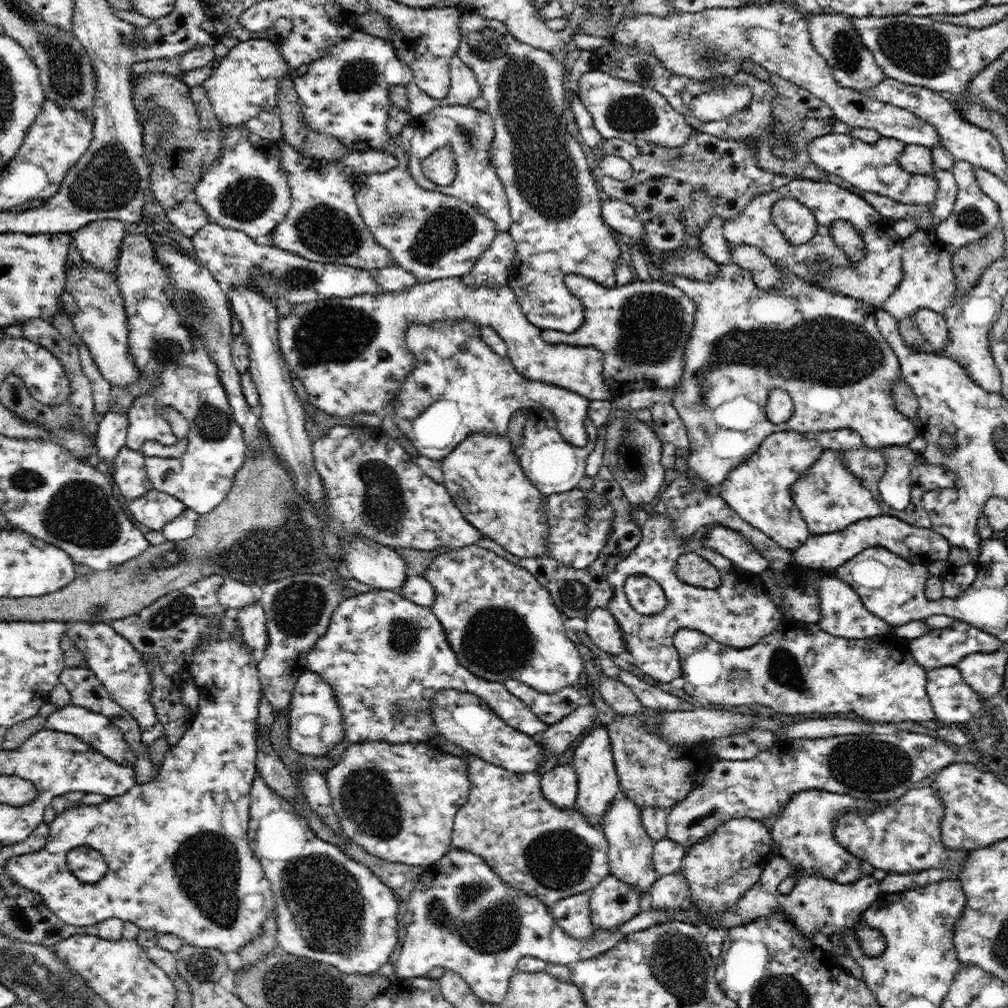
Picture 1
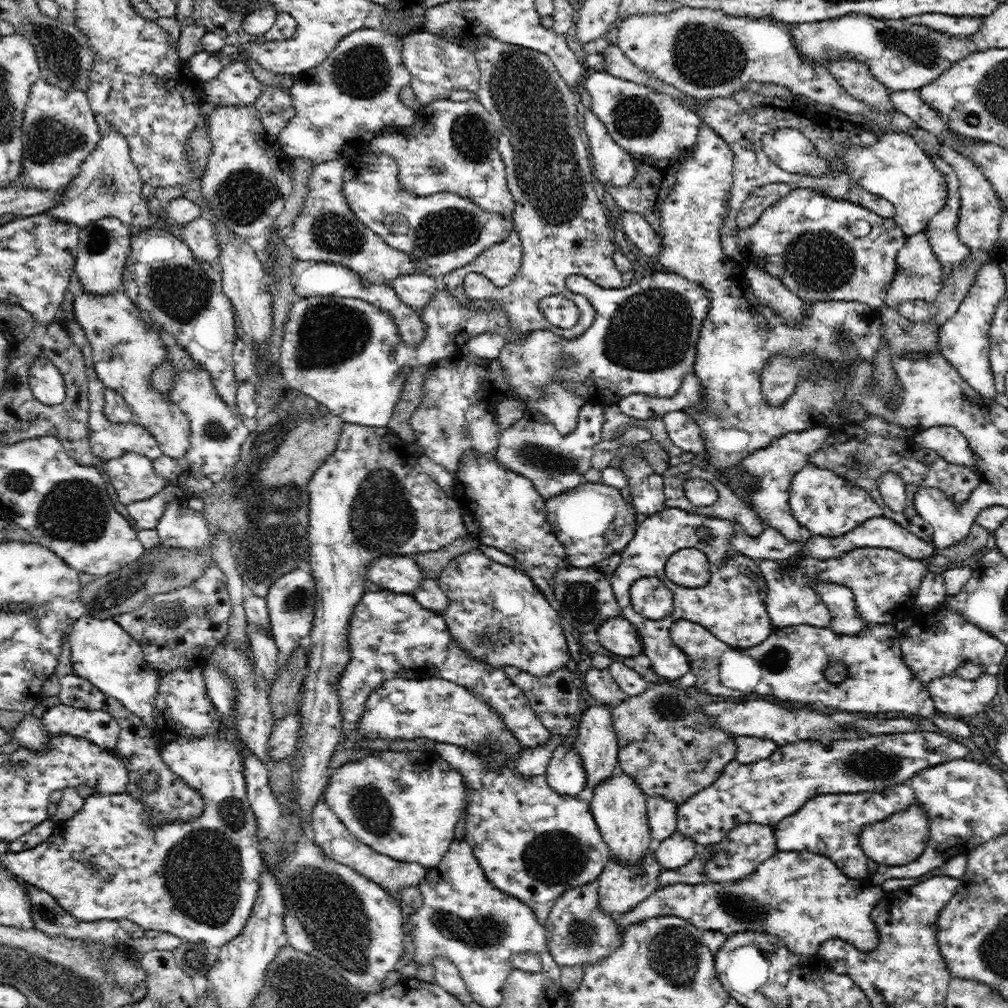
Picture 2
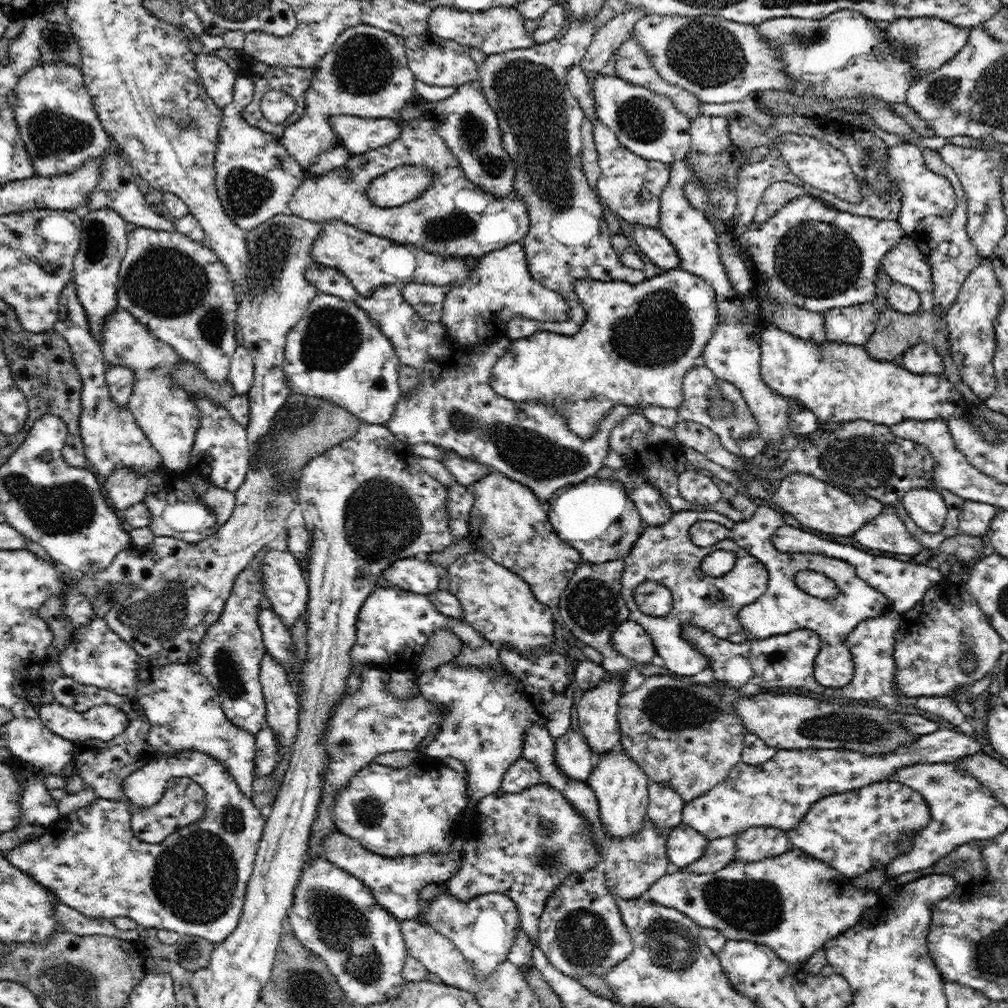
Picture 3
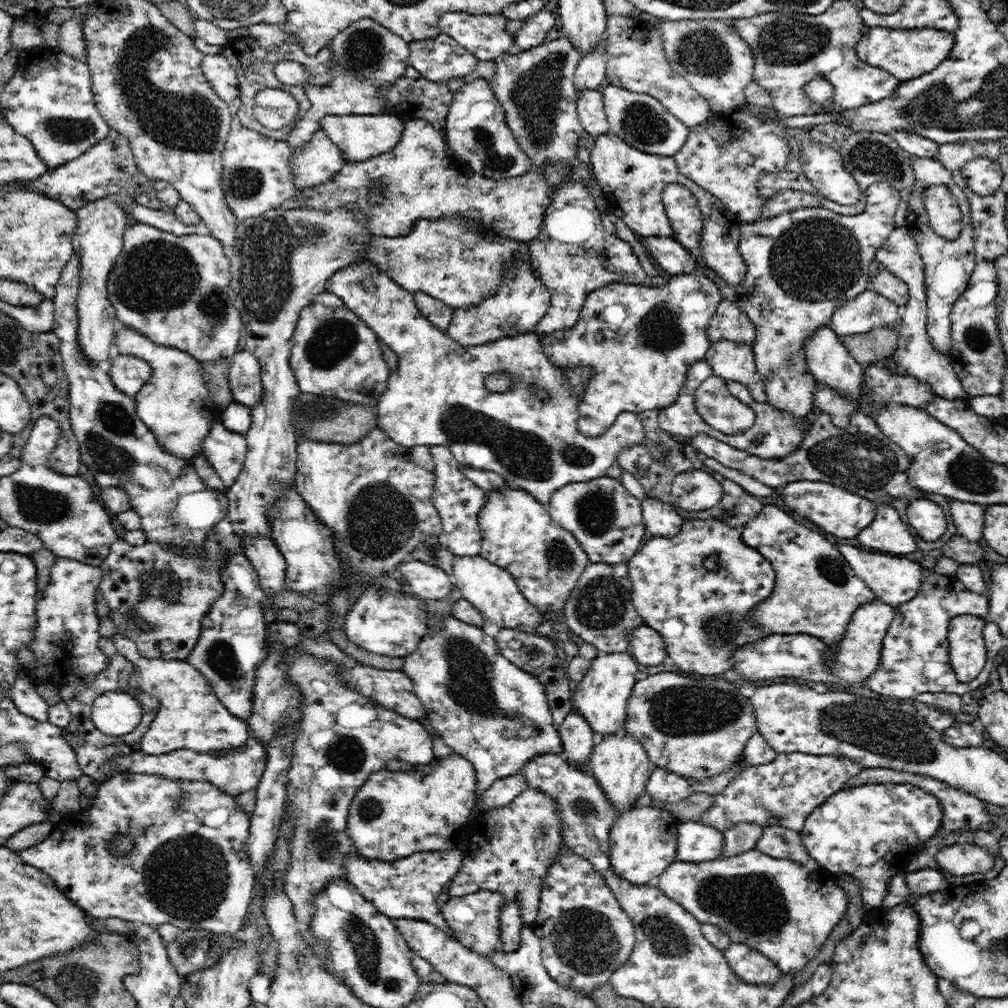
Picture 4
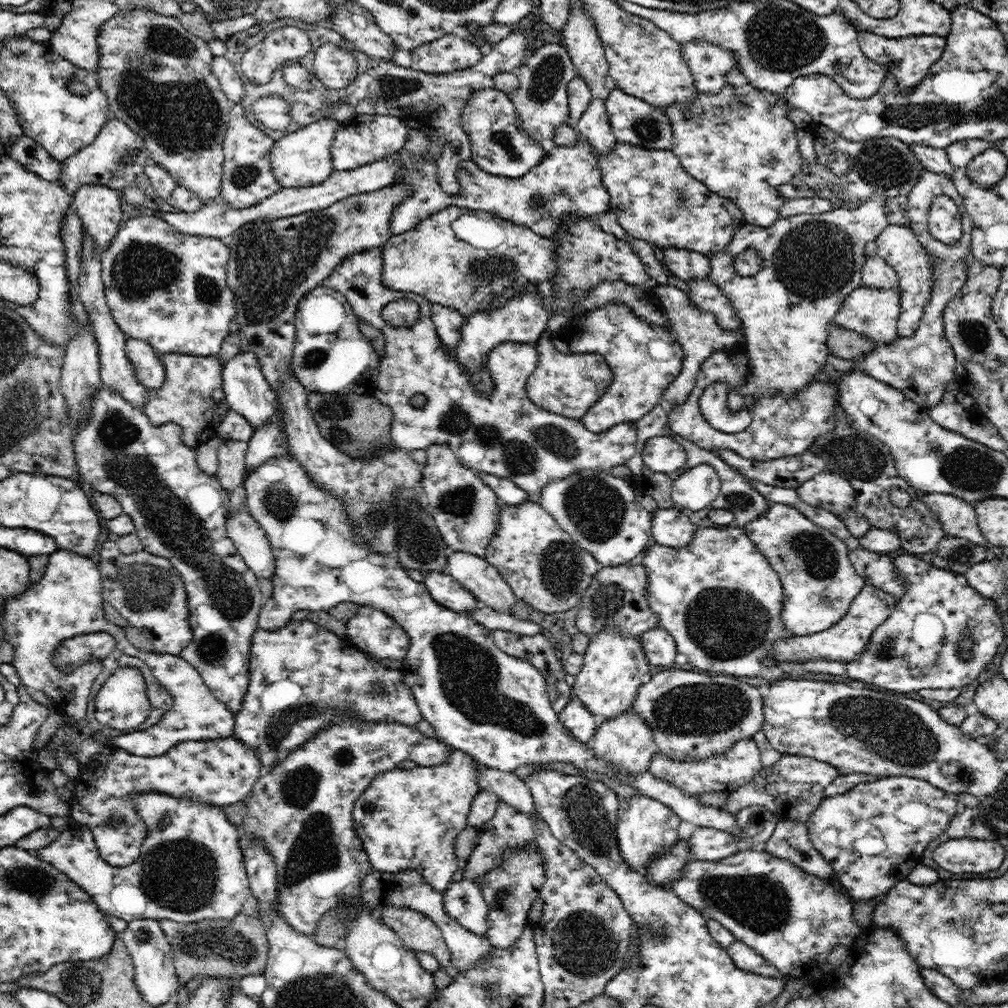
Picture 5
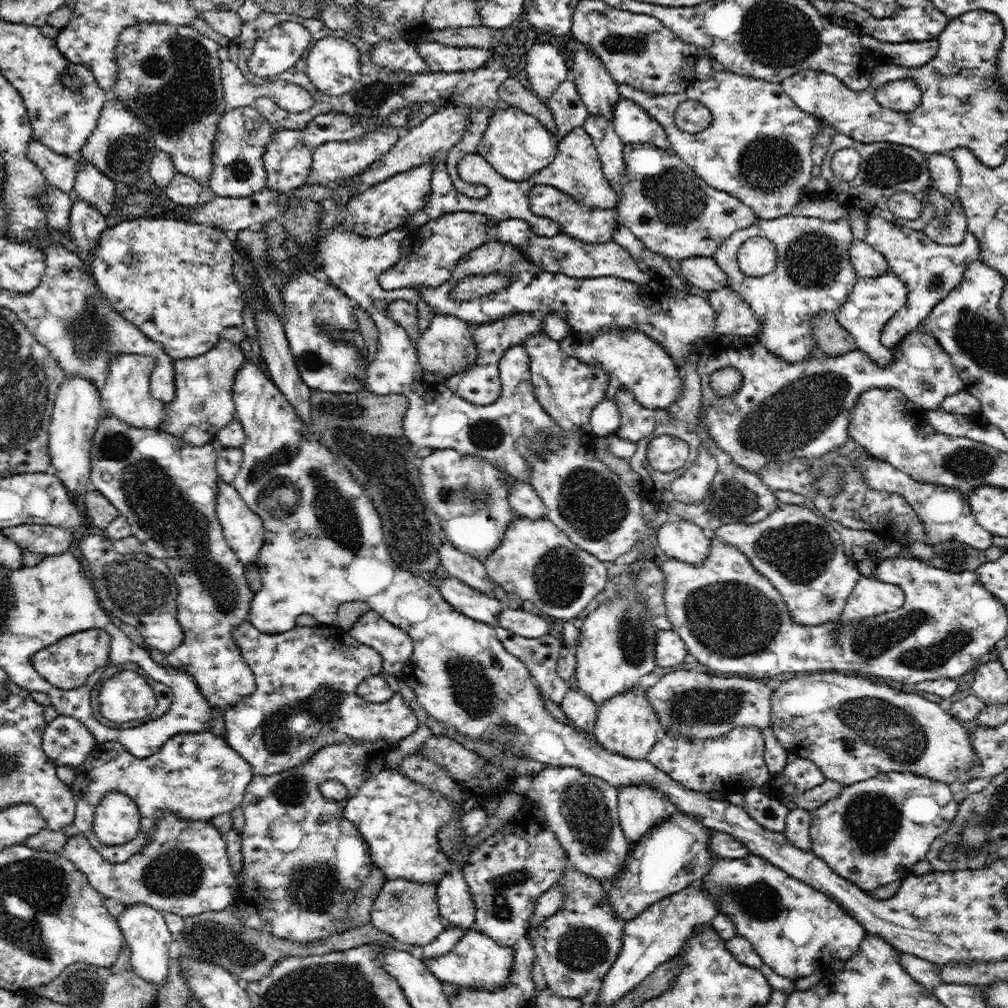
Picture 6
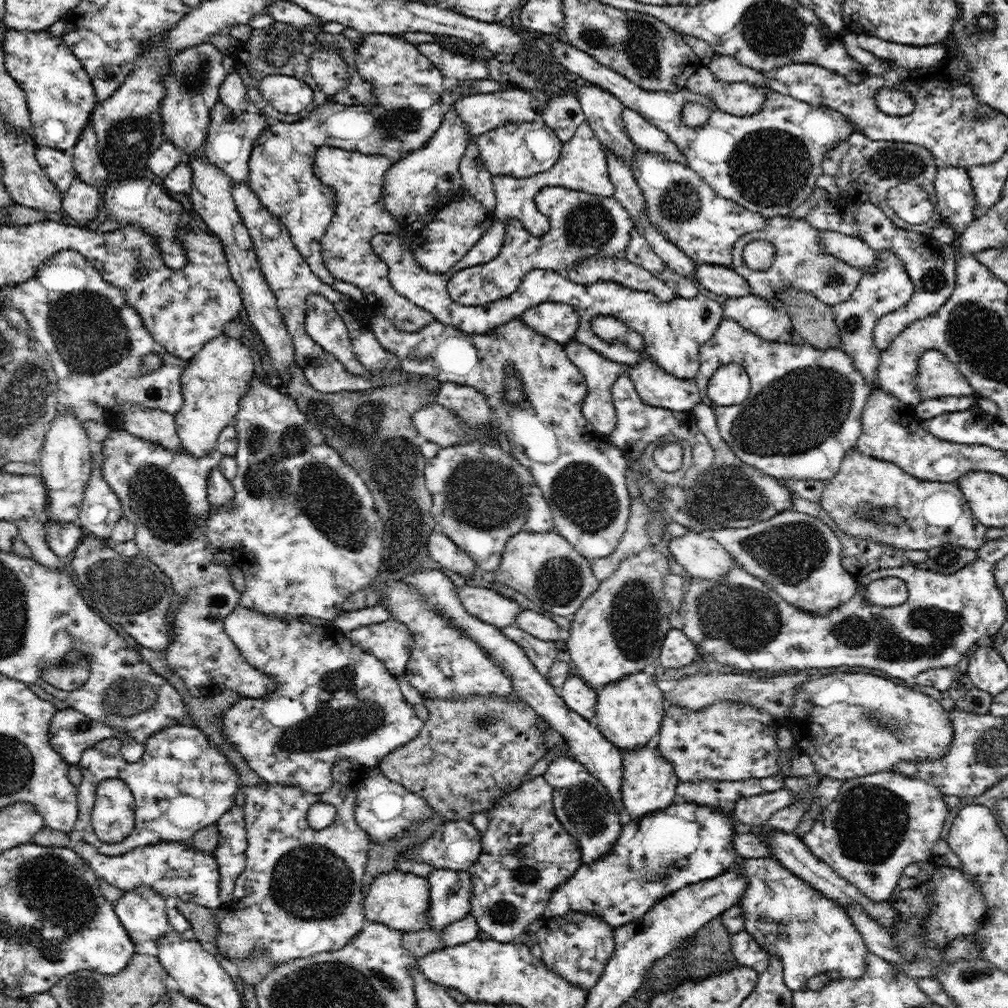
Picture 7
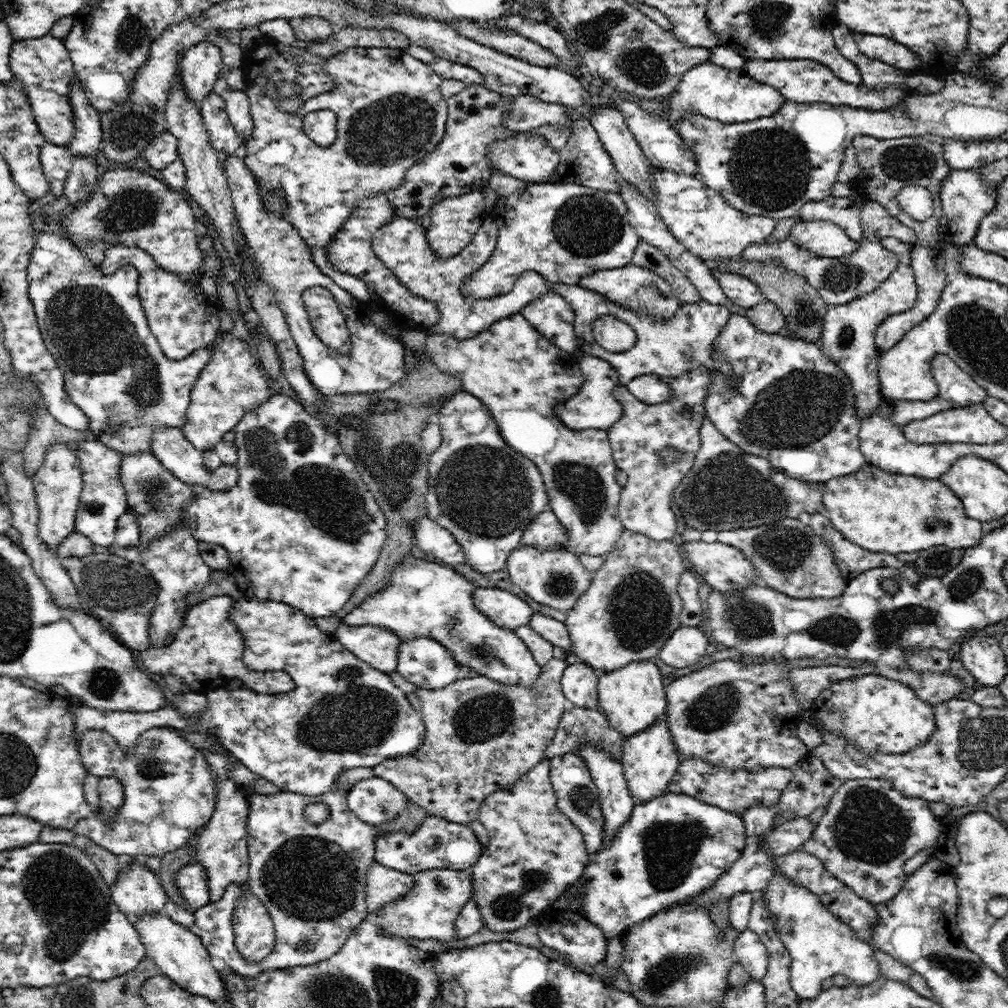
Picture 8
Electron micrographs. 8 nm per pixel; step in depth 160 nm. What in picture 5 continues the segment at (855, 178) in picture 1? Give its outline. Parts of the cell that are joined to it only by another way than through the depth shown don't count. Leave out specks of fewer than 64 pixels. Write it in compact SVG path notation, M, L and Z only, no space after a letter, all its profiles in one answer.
M937 194L933 200L927 225L931 236L942 243L954 244L963 234L961 212L954 200L943 194Z

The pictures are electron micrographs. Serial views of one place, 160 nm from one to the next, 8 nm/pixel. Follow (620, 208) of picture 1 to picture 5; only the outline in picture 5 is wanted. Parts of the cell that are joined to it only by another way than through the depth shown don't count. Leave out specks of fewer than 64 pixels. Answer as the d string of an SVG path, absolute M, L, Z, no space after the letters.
M676 248L662 249L663 264L673 278L688 282L690 280L704 280L710 272L710 260L706 255Z

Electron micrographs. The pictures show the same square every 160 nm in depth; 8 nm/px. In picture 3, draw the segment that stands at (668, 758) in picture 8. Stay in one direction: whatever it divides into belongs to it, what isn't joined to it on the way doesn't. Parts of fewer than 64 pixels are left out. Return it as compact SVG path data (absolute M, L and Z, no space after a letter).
M647 817L644 818L644 824L642 824L638 834L632 834L626 838L610 836L612 844L610 844L608 854L602 858L602 861L605 867L607 885L615 896L626 900L639 898L666 874L666 866L669 863L667 840L670 831L670 828L658 831L655 824Z

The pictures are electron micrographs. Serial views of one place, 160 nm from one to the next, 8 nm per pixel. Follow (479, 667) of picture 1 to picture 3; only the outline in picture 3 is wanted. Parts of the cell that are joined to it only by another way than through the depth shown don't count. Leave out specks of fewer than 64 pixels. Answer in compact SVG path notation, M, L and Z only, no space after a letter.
M474 550L459 556L447 568L447 575L449 591L462 605L461 618L497 648L509 645L516 652L528 653L536 648L548 652L556 647L552 609L538 602L530 585L515 572Z

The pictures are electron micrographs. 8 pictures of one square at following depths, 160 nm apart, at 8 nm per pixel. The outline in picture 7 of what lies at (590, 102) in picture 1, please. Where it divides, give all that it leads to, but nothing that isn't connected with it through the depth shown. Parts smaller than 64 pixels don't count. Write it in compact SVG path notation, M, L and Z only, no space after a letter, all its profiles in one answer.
M624 107L623 121L635 147L648 152L658 153L672 161L684 160L679 148L662 129L647 121L634 109Z

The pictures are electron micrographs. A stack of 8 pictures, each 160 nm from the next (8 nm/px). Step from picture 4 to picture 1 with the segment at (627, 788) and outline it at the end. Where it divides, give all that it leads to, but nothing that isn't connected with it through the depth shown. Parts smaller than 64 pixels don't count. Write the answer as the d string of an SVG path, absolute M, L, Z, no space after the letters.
M622 790L612 800L610 808L602 816L601 829L608 841L610 873L618 880L629 884L641 894L641 910L651 908L651 888L658 877L653 863L655 840L647 834L642 822L641 810L627 797Z

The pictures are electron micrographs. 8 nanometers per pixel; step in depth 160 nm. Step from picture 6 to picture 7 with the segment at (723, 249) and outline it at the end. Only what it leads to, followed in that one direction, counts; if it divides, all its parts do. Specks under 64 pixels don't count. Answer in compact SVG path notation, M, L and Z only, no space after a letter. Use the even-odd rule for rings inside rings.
M777 216L767 219L764 228L740 237L740 240L734 244L732 256L733 270L750 285L752 294L770 301L774 307L780 309L782 309L782 303L778 300L778 296L788 286L812 292L812 295L816 296L817 300L828 304L830 307L848 301L850 296L854 294L860 280L864 276L868 276L868 274L874 274L878 270L878 266L882 264L880 258L877 258L868 269L848 265L827 252L821 242L820 229L814 228L805 218L796 219L791 216ZM752 240L768 240L771 244L774 244L776 255L769 270L752 271L746 267L742 254L746 244L750 244Z

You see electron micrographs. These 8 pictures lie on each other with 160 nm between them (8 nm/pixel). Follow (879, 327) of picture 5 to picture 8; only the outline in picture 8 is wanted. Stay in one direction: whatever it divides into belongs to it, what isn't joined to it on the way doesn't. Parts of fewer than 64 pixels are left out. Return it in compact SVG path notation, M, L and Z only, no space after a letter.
M887 237L882 239L882 245L898 256L899 264L896 270L878 288L875 288L874 292L862 298L856 298L848 304L828 305L818 341L820 349L826 352L826 355L835 362L852 383L854 413L862 417L873 413L884 398L878 377L880 349L875 343L876 329L888 315L892 316L910 310L916 303L918 292L911 268L912 251L908 244L899 239Z

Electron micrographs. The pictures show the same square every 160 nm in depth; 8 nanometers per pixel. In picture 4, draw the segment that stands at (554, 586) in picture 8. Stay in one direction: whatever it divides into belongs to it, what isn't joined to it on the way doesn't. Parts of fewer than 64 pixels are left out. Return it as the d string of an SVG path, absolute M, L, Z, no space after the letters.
M502 485L487 492L483 505L477 520L482 535L479 554L510 572L522 595L544 614L563 609L590 562L578 539L555 522L547 506L522 489Z

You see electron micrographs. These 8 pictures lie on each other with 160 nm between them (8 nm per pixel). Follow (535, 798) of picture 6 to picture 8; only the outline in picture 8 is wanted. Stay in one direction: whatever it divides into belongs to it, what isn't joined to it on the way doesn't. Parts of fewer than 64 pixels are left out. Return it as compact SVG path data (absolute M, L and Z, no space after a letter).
M577 754L554 756L550 760L550 779L558 808L580 829L585 840L585 846L590 856L595 856L604 842L604 815L600 808L599 790L591 780L586 761Z

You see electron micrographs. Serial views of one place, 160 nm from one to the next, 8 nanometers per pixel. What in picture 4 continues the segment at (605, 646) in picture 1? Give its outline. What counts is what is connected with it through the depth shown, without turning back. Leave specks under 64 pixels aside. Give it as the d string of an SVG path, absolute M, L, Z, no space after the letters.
M640 625L626 633L630 653L637 664L643 669L647 666L658 666L667 654L659 632L648 625Z

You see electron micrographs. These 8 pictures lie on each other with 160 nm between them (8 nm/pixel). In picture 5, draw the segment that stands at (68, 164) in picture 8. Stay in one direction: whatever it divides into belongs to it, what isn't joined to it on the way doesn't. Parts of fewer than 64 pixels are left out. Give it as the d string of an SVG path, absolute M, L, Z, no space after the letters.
M22 135L13 140L7 150L9 156L24 165L30 172L34 172L45 181L58 181L62 162L54 160L47 150L44 150L29 136Z

